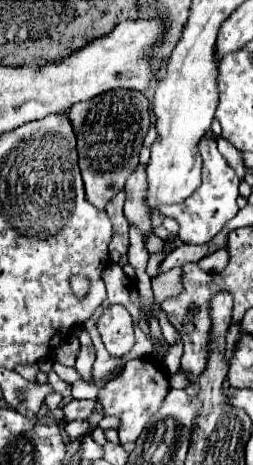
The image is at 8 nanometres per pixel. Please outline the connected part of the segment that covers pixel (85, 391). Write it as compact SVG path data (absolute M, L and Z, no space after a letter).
M122 370L116 371L108 379L104 379L96 384L91 384L85 381L78 381L72 385L71 395L74 399L85 400L95 398L98 392L111 379L118 376Z

